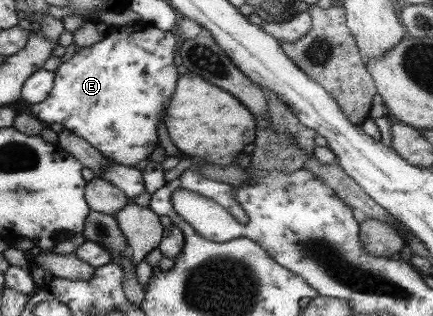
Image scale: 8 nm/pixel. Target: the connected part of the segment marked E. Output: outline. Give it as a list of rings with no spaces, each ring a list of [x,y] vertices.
[[[144,22],[133,25],[112,26],[107,35],[94,44],[82,47],[72,57],[61,62],[53,72],[53,83],[48,96],[30,104],[30,114],[44,125],[57,122],[63,129],[76,134],[112,163],[140,167],[142,160],[158,146],[156,126],[164,118],[178,68],[172,63],[172,50],[176,48],[174,31],[164,32]]]

